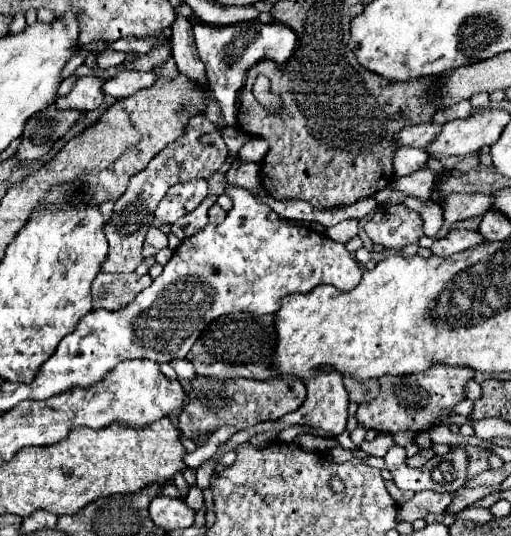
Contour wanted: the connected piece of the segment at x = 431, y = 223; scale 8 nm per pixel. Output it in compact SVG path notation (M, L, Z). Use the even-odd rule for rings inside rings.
M404 197L402 203L422 215L422 219L424 219L424 231L426 231L428 237L436 237L436 235L438 235L442 223L444 223L442 207L440 207L438 203L430 201L428 205L424 205L422 201L418 201L418 199L414 199L414 197Z

